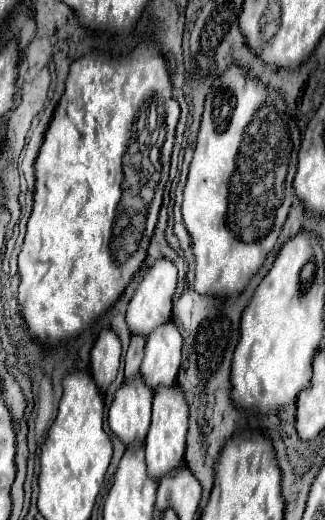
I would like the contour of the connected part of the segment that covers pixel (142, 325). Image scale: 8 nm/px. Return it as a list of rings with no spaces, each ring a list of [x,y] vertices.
[[[158,259],[148,269],[126,311],[126,323],[134,335],[148,337],[156,327],[170,321],[176,275],[176,265],[170,259]]]

